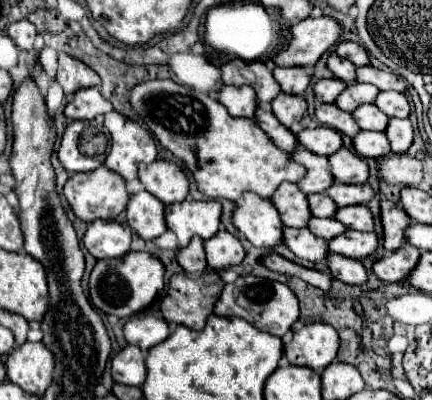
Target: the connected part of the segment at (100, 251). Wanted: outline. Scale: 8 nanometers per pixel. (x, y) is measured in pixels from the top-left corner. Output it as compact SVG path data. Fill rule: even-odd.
M93 221L87 225L83 245L95 259L123 257L131 247L131 229L119 221Z

